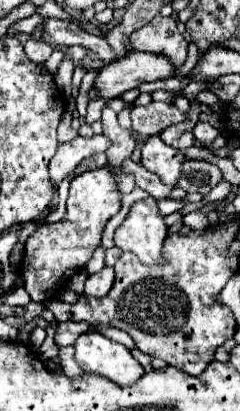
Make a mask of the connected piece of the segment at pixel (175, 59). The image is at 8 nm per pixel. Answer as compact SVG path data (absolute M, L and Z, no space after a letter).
M153 17L147 27L131 33L131 43L135 51L167 55L175 67L181 67L187 59L187 41L177 31L173 17Z

